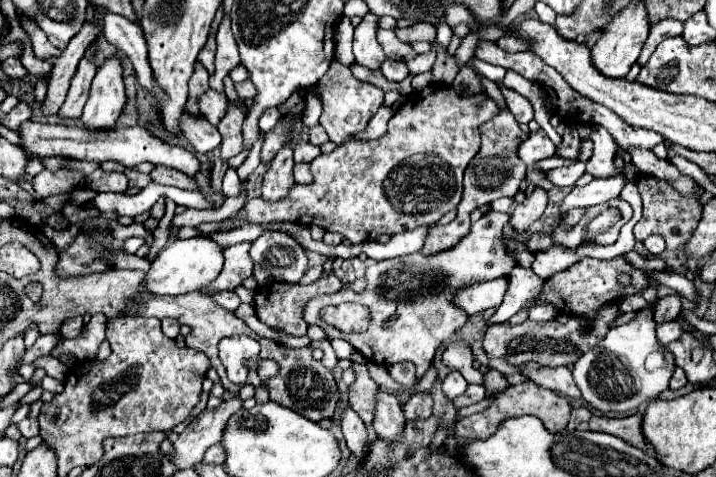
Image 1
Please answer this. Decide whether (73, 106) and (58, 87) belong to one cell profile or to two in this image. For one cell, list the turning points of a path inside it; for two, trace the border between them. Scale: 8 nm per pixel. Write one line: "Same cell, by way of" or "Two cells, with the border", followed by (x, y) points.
Two cells, with the border (58, 112), (67, 97), (71, 80), (77, 71), (79, 62), (85, 55), (87, 48), (97, 39)

